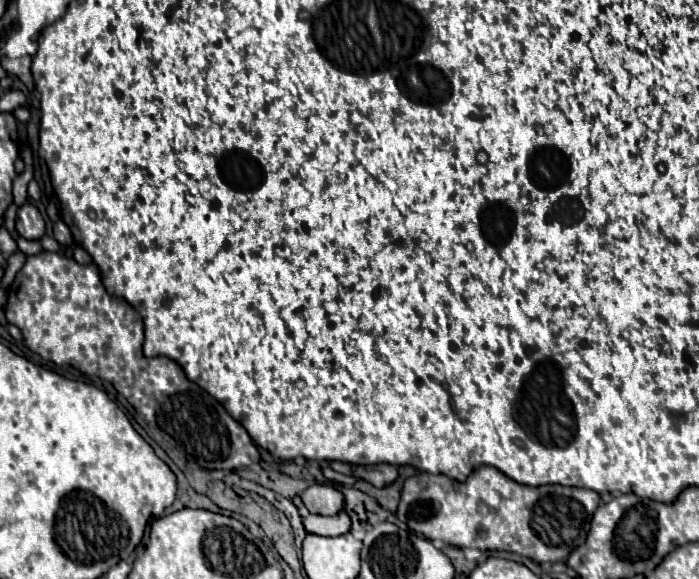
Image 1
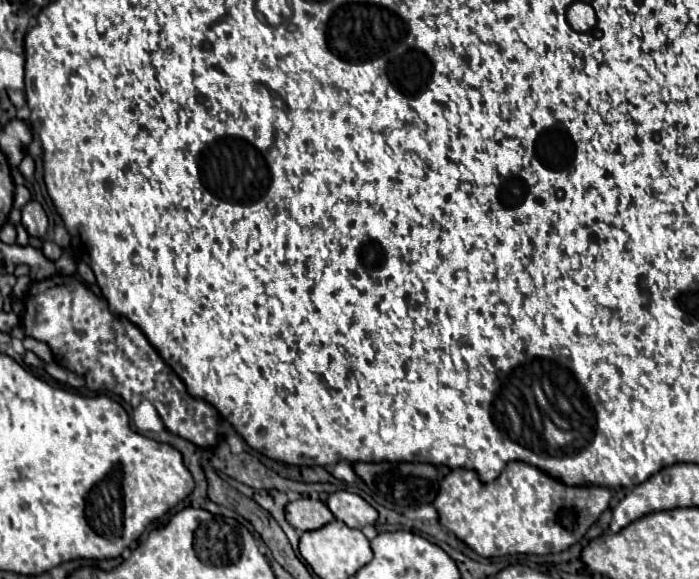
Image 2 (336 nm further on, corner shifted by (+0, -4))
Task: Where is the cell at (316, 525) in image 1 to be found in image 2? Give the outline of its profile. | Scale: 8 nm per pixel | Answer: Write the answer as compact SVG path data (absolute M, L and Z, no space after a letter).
M301 498L301 500L289 502L285 512L287 512L287 522L301 532L319 530L333 520L331 510L323 502L311 500L311 498Z

